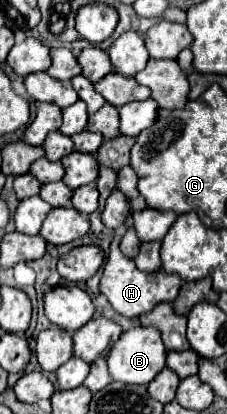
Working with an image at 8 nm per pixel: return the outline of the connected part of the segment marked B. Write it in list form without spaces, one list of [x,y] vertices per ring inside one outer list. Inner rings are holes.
[[[134,327],[120,335],[108,355],[108,373],[114,381],[128,385],[148,385],[166,365],[166,349],[160,339],[160,331],[154,327]]]

